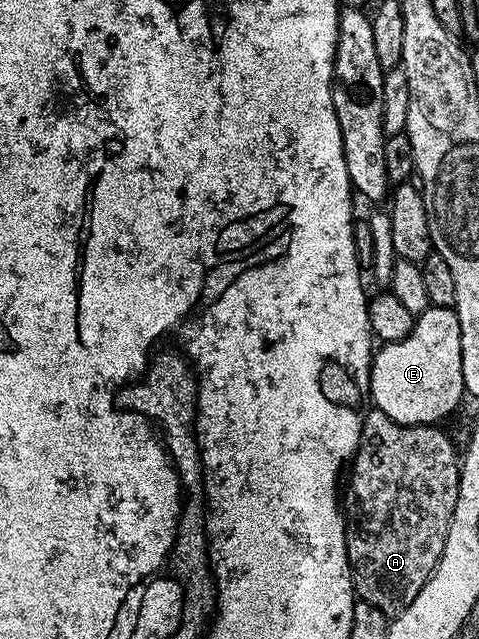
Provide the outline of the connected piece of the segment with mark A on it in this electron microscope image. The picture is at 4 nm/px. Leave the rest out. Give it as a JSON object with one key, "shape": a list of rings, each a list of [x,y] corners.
{"shape":[[[374,407],[366,410],[359,450],[349,465],[351,482],[345,485],[347,558],[356,598],[373,603],[388,619],[400,617],[417,599],[421,587],[439,565],[459,498],[461,453],[439,425],[402,425]]]}

